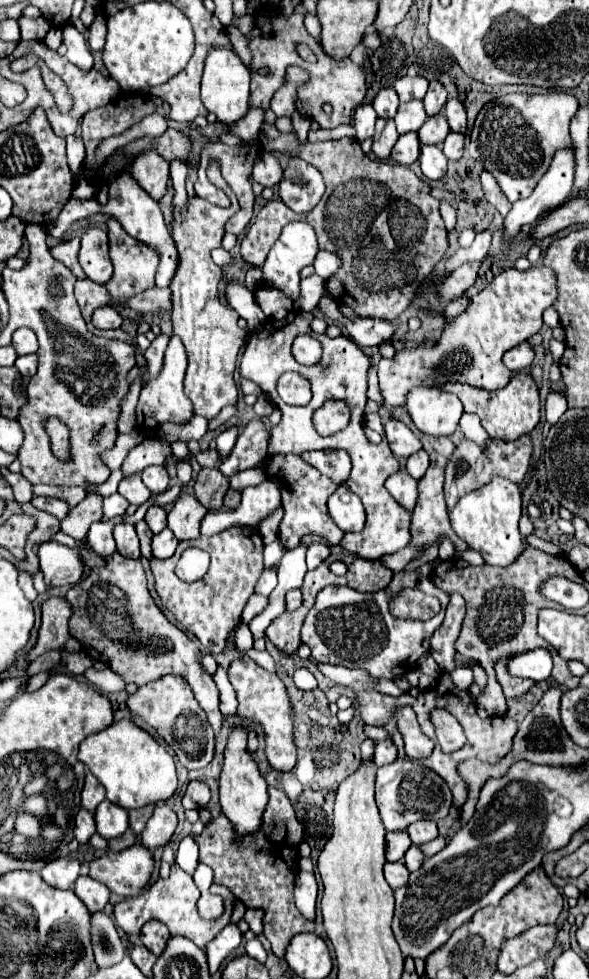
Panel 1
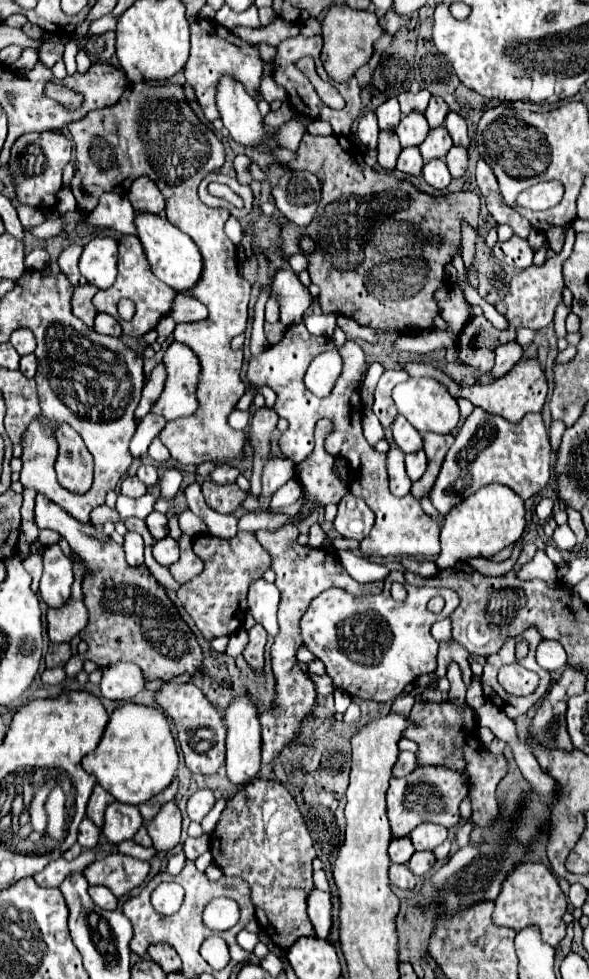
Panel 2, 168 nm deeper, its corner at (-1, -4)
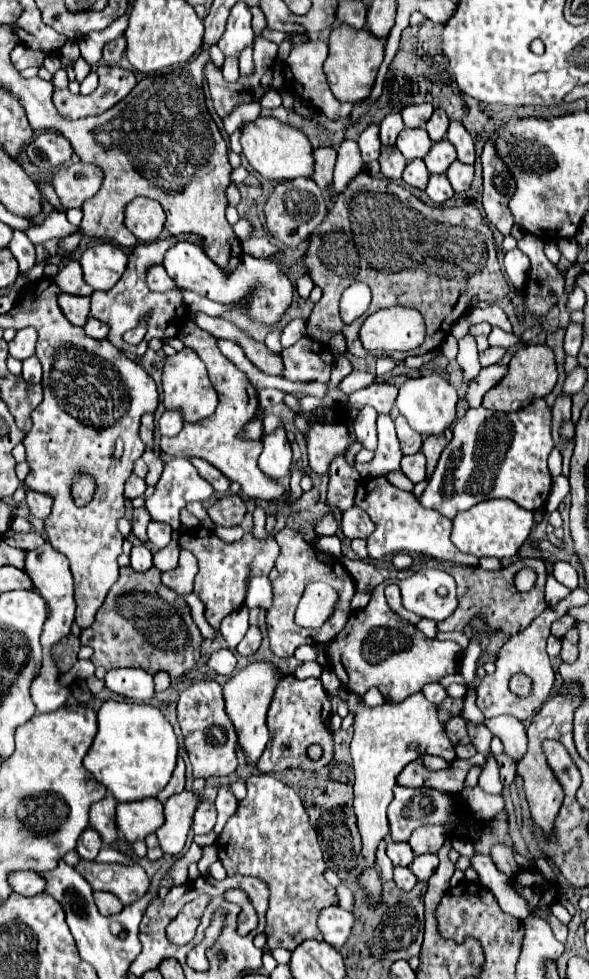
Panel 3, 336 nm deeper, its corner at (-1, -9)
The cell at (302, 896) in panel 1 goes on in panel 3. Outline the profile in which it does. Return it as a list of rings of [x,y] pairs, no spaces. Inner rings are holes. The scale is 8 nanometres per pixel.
[[[327,907],[319,915],[319,929],[323,933],[323,939],[331,943],[335,949],[341,949],[345,945],[345,941],[351,935],[353,923],[355,923],[353,913],[341,907]]]

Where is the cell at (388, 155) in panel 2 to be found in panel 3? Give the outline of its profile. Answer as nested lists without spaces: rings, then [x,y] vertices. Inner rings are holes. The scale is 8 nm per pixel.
[[[381,147],[379,163],[381,163],[381,173],[383,173],[383,177],[393,179],[393,181],[399,181],[399,179],[403,177],[403,169],[407,167],[407,161],[405,161],[405,157],[399,153],[397,147]]]

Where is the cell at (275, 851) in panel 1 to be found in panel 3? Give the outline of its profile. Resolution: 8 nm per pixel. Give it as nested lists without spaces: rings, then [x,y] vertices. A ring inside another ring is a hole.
[[[253,775],[247,779],[247,797],[239,801],[239,807],[235,815],[229,817],[223,833],[217,839],[217,849],[221,851],[219,861],[225,865],[227,875],[253,875],[261,877],[267,881],[271,889],[271,905],[267,911],[267,927],[265,927],[265,937],[269,949],[289,949],[293,951],[297,945],[301,945],[307,939],[323,939],[319,927],[317,927],[317,917],[323,907],[337,905],[337,891],[331,887],[325,879],[325,869],[327,863],[323,859],[319,839],[315,833],[315,827],[309,823],[309,815],[299,799],[299,795],[279,779],[271,775]]]

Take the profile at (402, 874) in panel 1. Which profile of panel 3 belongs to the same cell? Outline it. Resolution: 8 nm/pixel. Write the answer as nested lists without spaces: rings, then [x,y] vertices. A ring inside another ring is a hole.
[[[395,867],[393,869],[393,879],[401,891],[411,891],[417,885],[417,877],[409,867]]]

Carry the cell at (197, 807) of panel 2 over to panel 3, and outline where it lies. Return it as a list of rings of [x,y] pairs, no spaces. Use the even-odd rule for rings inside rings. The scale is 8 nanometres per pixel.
[[[203,801],[203,803],[197,807],[197,811],[195,811],[195,819],[193,819],[193,833],[195,833],[195,835],[205,835],[205,833],[213,831],[215,817],[217,817],[215,805],[213,805],[213,803],[209,803],[209,801]]]

